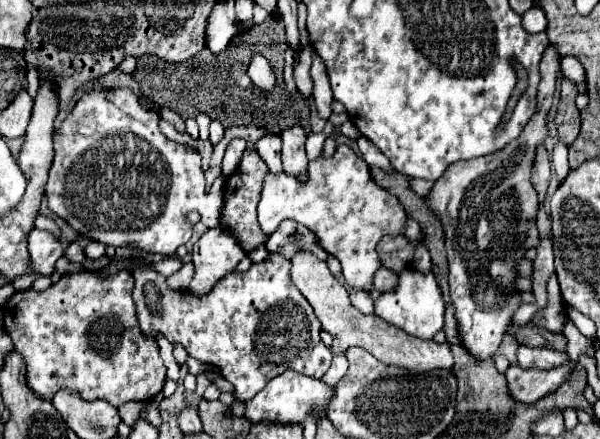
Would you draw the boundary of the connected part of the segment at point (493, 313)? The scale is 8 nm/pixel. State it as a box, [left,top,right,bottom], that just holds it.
[424,49,562,359]

